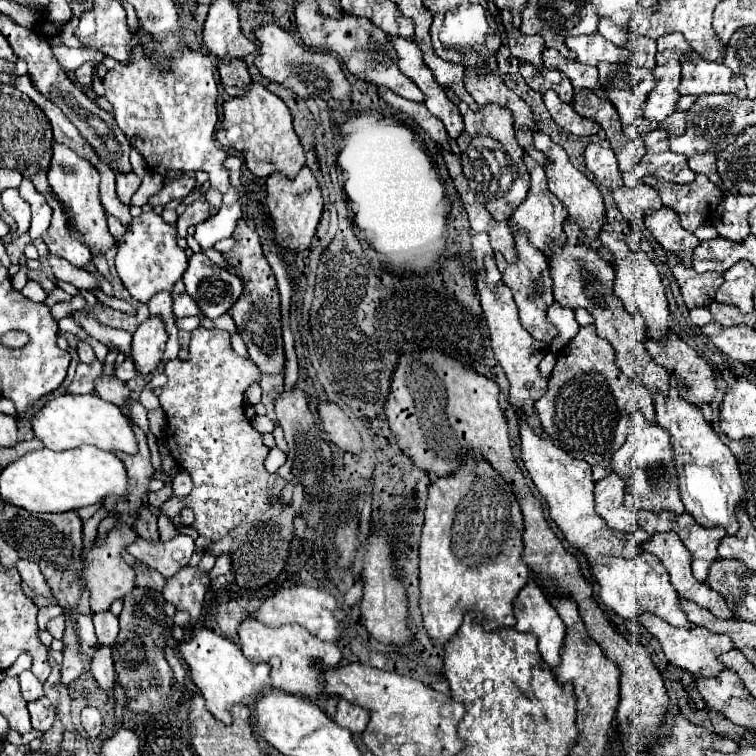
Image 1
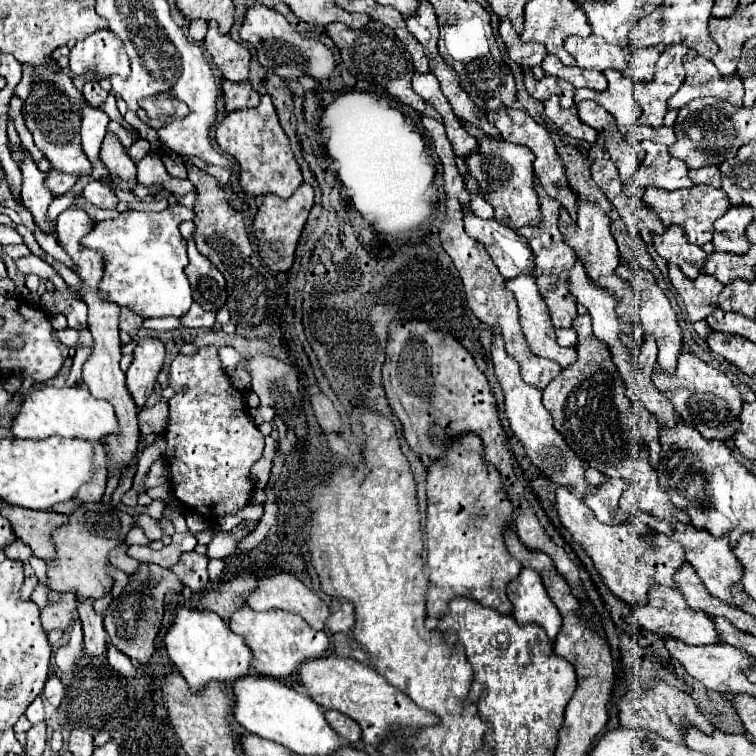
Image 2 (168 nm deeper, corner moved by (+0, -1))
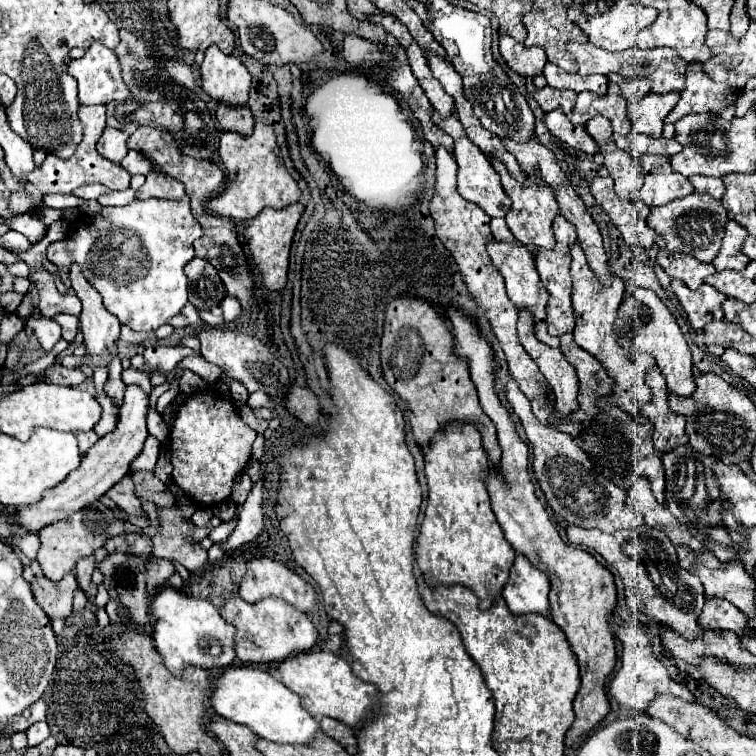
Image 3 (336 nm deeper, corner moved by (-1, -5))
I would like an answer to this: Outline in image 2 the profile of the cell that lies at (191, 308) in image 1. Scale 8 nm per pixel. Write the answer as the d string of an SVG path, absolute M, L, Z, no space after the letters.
M172 204L162 212L126 210L114 220L96 222L92 232L88 232L80 242L82 246L100 250L104 254L100 296L132 310L142 318L184 316L192 304L192 290L184 274L184 268L188 266L188 254L178 226L192 218L194 212L190 208Z

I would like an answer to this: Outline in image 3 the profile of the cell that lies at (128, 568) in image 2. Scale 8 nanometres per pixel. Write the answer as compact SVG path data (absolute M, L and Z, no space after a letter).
M119 534L117 538L109 538L109 542L105 542L105 548L109 554L113 552L125 552L135 556L149 555L152 552L151 538L145 534Z

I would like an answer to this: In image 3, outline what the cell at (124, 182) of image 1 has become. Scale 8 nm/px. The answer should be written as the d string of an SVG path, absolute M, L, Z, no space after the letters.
M107 126L97 142L97 150L107 160L121 164L125 154L127 154L127 140L129 140L129 132Z

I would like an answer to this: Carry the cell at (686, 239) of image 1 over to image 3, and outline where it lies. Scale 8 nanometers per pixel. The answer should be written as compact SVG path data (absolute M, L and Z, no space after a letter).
M661 248L657 252L657 262L661 264L661 268L671 276L677 278L681 282L685 282L691 290L697 290L705 278L709 274L715 274L715 266L707 264L707 262L699 262L697 258L683 254L679 250L669 252L665 248Z

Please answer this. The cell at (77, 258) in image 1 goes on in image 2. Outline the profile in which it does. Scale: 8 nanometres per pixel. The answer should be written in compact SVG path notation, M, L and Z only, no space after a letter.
M20 144L20 150L24 152L24 160L18 164L22 170L22 200L26 208L32 212L34 222L46 234L54 234L54 228L46 222L46 210L54 198L50 190L44 186L44 174L38 170L36 162L32 160L32 156L26 152L22 144Z

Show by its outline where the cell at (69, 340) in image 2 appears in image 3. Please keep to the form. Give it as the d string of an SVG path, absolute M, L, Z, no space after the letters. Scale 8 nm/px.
M29 318L27 326L33 328L33 332L39 338L43 350L47 350L47 352L61 340L61 326L55 320L49 320L49 318L33 320L33 318Z

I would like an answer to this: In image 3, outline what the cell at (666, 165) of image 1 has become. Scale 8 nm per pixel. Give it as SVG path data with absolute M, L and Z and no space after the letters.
M645 154L639 164L645 174L645 184L641 186L641 200L647 206L663 206L693 192L691 182L669 166L669 156Z

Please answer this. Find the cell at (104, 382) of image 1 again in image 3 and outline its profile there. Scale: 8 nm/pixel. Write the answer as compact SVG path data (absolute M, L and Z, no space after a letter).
M71 264L69 278L71 278L71 288L83 302L83 312L79 318L81 318L81 332L85 338L83 342L87 346L87 358L91 360L107 358L109 344L119 340L121 324L117 322L117 318L113 318L113 314L105 310L99 292L83 276L79 264Z

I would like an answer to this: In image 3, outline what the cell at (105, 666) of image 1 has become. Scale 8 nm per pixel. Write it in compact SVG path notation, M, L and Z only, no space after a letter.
M83 558L81 564L77 564L77 570L75 570L75 576L77 576L77 582L79 582L79 588L85 592L89 604L93 606L93 614L97 614L97 606L95 606L95 596L97 596L97 586L93 584L91 580L91 572L95 568L95 558Z

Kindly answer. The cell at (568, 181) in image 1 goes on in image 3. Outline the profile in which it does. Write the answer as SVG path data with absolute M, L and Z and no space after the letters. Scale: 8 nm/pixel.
M579 244L571 246L571 256L573 256L573 264L571 264L571 278L573 278L573 310L575 310L575 318L577 318L577 326L573 330L573 338L575 342L585 348L587 352L591 352L607 370L607 374L611 378L615 378L617 386L615 386L615 402L617 406L621 406L623 410L627 410L631 416L641 414L641 406L645 402L649 402L649 386L645 384L645 374L649 368L655 366L655 360L651 354L639 352L635 354L635 358L629 360L629 352L617 342L617 332L615 332L615 320L617 320L617 312L621 306L621 298L623 298L623 280L617 274L611 274L611 284L603 286L601 280L597 278L597 274L589 268L585 254L581 250Z

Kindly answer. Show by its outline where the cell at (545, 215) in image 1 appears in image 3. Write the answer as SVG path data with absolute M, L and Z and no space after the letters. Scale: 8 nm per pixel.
M561 214L555 216L553 220L553 232L555 232L555 248L553 250L545 250L539 248L535 254L535 264L537 264L537 272L539 278L545 286L545 290L549 292L549 302L547 302L547 328L551 336L563 336L565 332L573 332L575 328L575 314L573 314L573 306L571 306L571 288L573 288L573 280L569 274L569 266L571 266L571 254L569 254L569 246L577 242L575 236L575 228L571 226L571 222L567 218L563 218Z

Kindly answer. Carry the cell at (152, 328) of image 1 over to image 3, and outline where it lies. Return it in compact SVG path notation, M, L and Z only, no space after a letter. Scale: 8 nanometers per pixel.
M137 384L127 386L125 400L119 410L117 428L111 434L105 434L103 438L99 438L99 442L93 448L89 448L89 452L83 456L81 466L77 470L73 470L73 474L69 474L69 478L65 478L65 482L57 484L53 490L47 490L43 494L41 502L37 502L37 506L17 508L17 522L21 522L21 526L25 526L29 532L37 532L43 526L53 524L61 518L73 516L81 508L99 500L111 486L115 486L129 472L131 462L141 454L143 444L149 436L147 434L147 412L149 412L147 394Z

